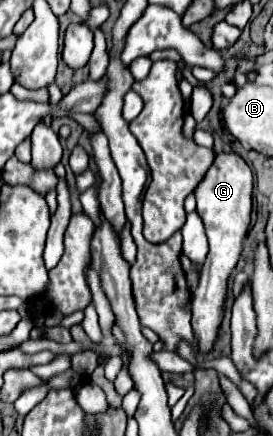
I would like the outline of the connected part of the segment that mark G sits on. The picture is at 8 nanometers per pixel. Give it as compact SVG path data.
M219 153L209 167L205 179L199 183L195 197L197 197L197 211L205 223L207 237L209 237L209 253L201 269L201 283L197 291L191 295L193 303L193 335L199 345L199 353L211 353L219 327L223 321L223 303L227 297L227 281L231 271L235 269L239 255L241 255L241 243L247 235L251 211L253 211L253 171L251 167L237 155L237 153Z

